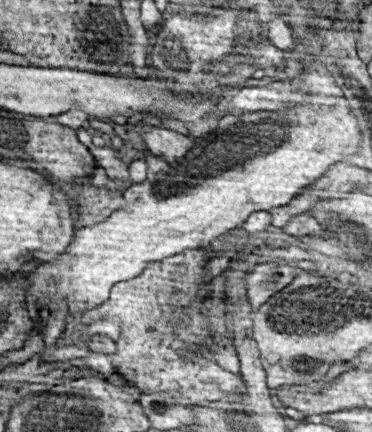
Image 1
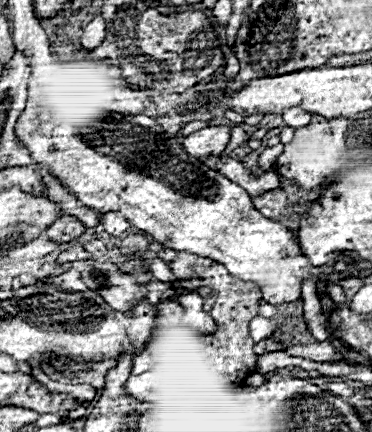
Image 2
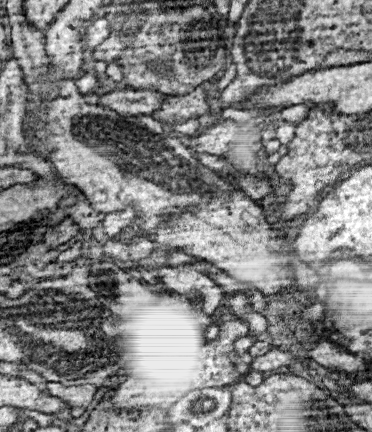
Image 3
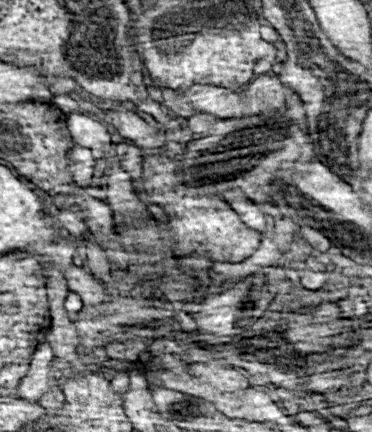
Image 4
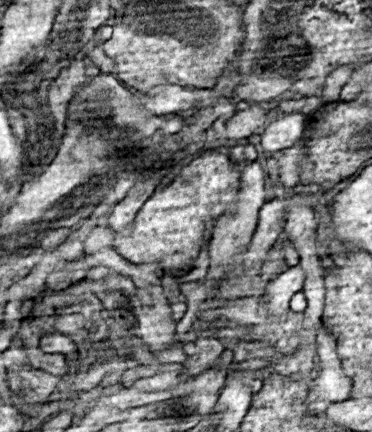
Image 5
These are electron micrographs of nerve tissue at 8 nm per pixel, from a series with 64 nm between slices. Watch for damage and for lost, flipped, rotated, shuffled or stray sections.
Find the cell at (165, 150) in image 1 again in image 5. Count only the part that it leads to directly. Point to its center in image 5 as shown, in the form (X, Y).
(243, 123)

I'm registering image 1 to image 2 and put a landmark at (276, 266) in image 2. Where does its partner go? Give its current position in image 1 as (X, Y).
(95, 266)

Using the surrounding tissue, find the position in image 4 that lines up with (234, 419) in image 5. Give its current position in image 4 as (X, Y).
(137, 419)

